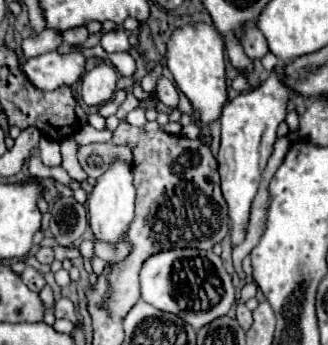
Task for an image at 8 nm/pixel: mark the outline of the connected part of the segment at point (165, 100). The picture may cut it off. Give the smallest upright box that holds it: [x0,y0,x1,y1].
[156,76,178,110]

